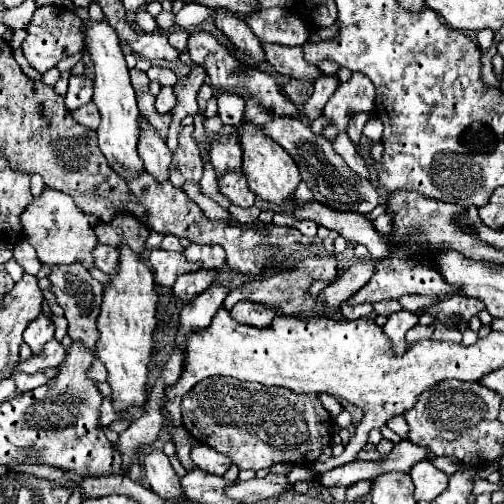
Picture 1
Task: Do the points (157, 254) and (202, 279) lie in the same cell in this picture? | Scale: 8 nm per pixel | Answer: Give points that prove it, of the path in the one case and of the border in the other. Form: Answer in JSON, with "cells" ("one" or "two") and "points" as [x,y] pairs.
{"cells":"two","points":[[172,288],[174,286],[174,283],[176,282],[176,279],[180,275],[183,275],[184,273],[191,273],[203,268]]}

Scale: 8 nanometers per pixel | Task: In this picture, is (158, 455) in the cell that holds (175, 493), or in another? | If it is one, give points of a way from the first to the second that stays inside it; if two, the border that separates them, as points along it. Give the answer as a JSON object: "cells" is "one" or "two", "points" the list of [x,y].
{"cells":"one","points":[[161,475]]}

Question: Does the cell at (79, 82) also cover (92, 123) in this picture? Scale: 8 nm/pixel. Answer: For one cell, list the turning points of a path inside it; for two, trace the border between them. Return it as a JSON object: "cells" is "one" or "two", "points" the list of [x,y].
{"cells":"two","points":[[72,114],[74,111],[80,109],[80,107],[85,107],[88,103],[92,102]]}

